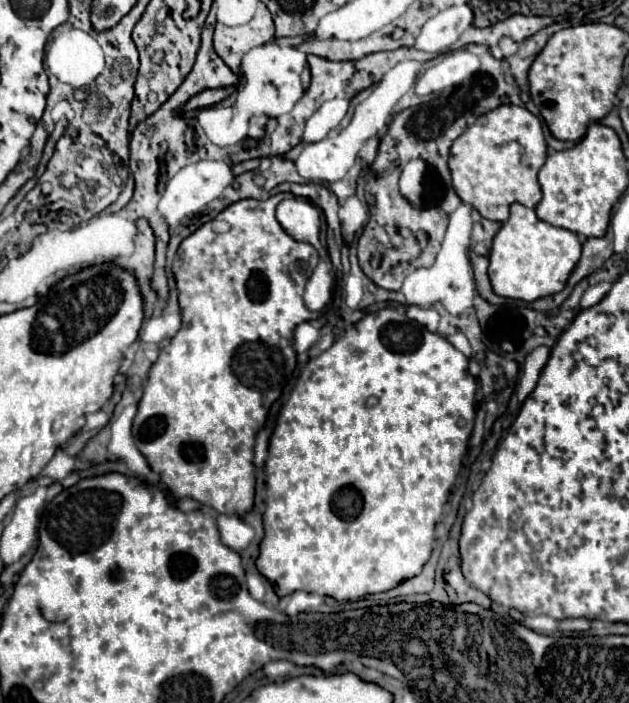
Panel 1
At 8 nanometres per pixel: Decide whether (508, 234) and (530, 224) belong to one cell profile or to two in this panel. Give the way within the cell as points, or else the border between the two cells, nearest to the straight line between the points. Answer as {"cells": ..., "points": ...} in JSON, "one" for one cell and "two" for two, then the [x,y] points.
{"cells":"one","points":[[520,232]]}

